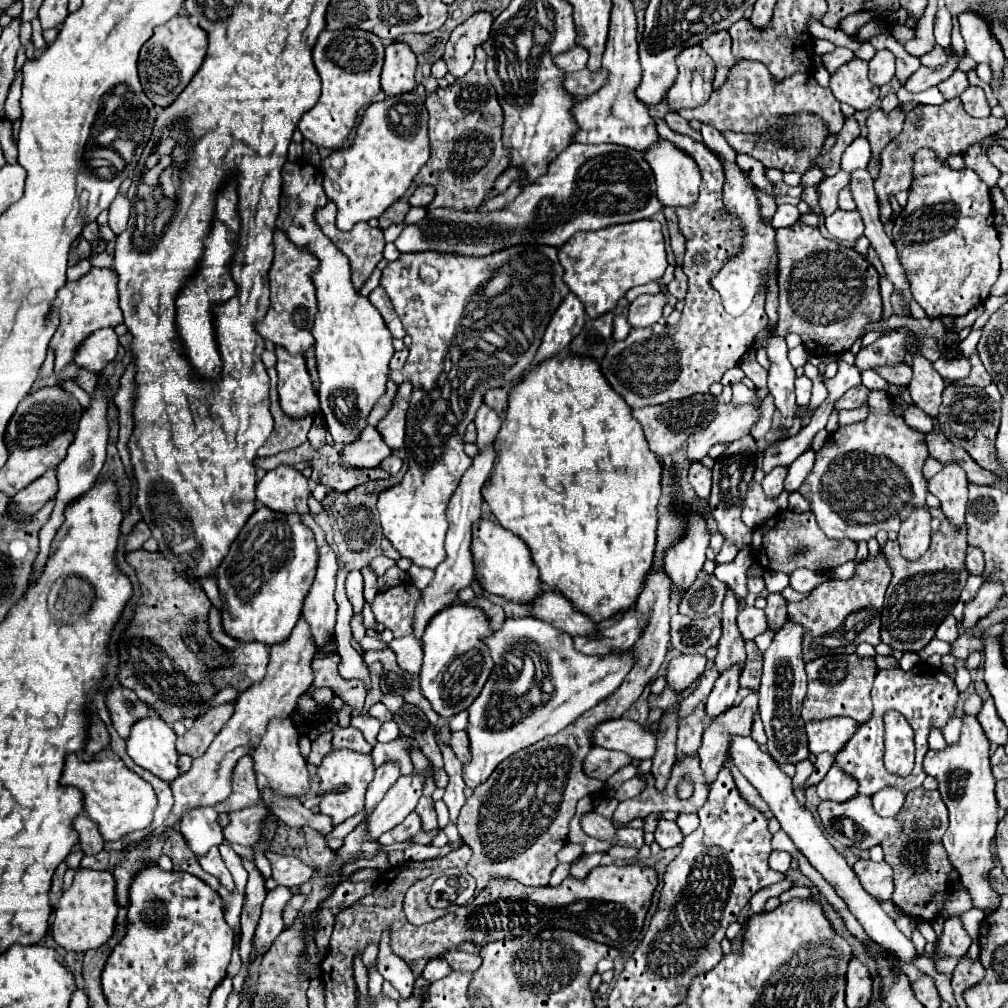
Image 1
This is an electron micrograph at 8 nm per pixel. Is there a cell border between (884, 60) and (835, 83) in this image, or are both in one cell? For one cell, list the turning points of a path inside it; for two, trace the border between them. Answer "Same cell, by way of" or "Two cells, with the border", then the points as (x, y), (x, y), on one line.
Two cells, with the border (868, 62), (868, 77), (870, 78), (870, 81), (873, 84), (875, 84), (875, 86), (879, 86), (879, 88), (884, 88)

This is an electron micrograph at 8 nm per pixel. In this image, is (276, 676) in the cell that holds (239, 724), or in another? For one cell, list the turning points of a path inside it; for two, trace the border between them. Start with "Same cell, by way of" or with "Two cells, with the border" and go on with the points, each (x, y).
Same cell, by way of (255, 701)

